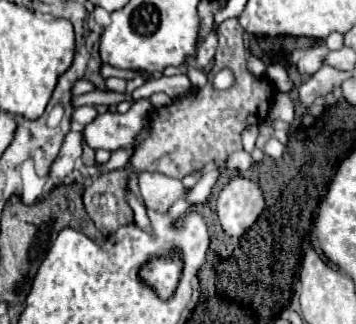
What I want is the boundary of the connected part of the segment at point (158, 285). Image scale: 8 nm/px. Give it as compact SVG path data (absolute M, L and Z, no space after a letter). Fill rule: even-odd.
M172 253L170 257L158 257L158 259L152 259L150 263L146 263L140 269L140 277L146 285L156 289L160 299L168 299L176 291L180 271L182 271L182 263L180 263L178 255Z

